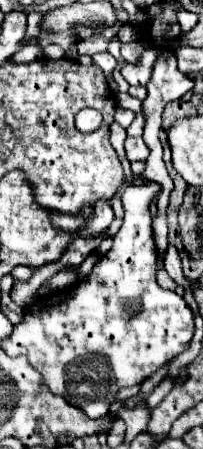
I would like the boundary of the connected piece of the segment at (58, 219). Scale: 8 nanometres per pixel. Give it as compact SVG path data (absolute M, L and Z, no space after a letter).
M86 206L80 214L60 214L60 212L52 212L52 222L54 226L68 230L68 232L76 232L84 222L88 222L92 216L92 208Z

